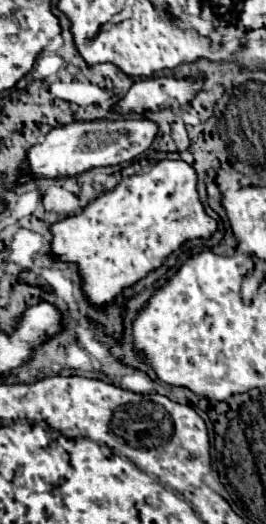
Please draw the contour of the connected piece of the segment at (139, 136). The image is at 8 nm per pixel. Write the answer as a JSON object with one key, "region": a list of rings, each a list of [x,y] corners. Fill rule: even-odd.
{"region":[[[94,119],[72,121],[52,129],[46,139],[28,151],[28,167],[34,177],[66,177],[78,175],[92,167],[106,167],[130,161],[144,153],[158,133],[158,125],[150,119]]]}

